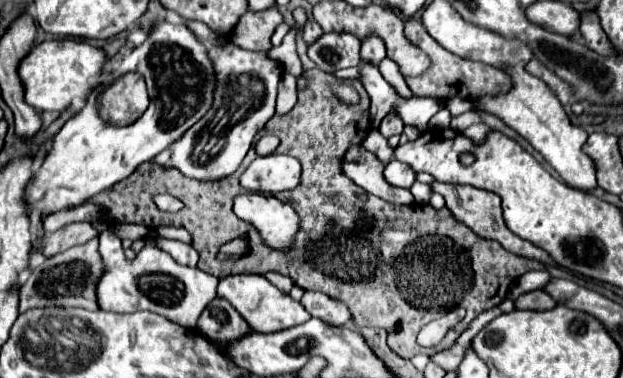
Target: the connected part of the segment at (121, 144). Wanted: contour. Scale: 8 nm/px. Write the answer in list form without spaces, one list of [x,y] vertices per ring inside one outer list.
[[[155,21],[149,37],[137,45],[109,77],[117,78],[127,71],[137,71],[145,77],[151,97],[149,109],[135,123],[115,127],[99,117],[97,91],[93,91],[87,105],[53,137],[53,149],[27,183],[23,199],[29,215],[37,213],[43,219],[55,211],[87,203],[93,195],[129,177],[141,163],[167,149],[199,121],[213,103],[215,71],[207,57],[207,47],[199,43],[183,23],[171,25],[167,21]]]

